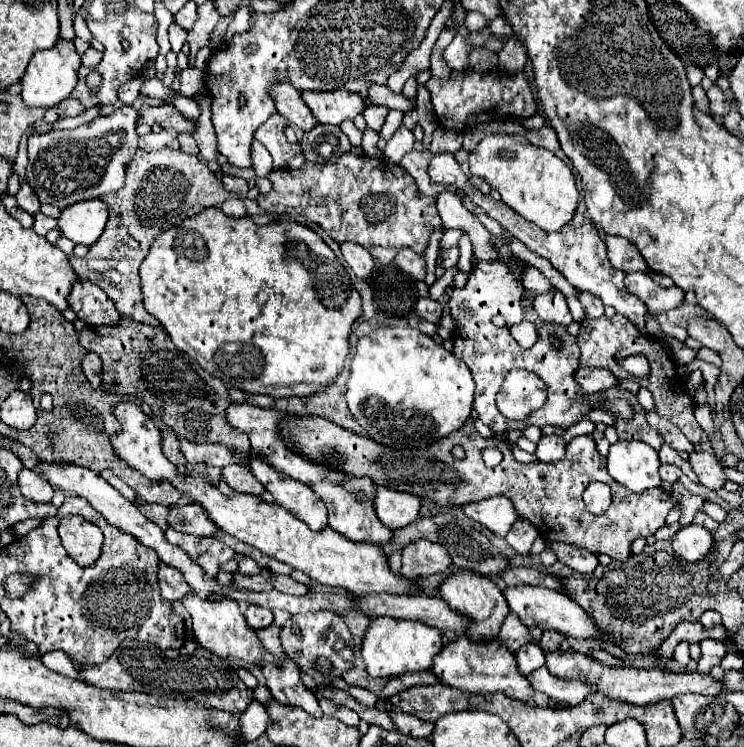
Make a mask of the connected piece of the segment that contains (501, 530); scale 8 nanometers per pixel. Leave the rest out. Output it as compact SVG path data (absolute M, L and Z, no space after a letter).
M504 495L490 497L490 499L478 501L478 503L468 503L462 507L462 511L470 519L482 523L486 529L490 529L492 533L496 533L500 537L506 537L506 533L512 529L512 525L520 519L512 501Z

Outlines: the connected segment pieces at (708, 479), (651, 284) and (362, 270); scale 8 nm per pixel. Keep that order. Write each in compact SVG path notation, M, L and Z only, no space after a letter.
M694 451L690 453L690 465L696 471L696 475L700 477L700 483L712 491L718 491L724 487L726 483L726 475L722 469L722 463L718 461L718 457L714 453L706 453L706 451Z
M628 273L626 275L626 287L630 293L634 293L646 307L648 307L648 317L646 325L650 327L650 333L656 338L663 338L664 333L654 321L654 317L660 311L668 311L674 307L680 307L684 301L684 291L678 287L664 289L656 284L648 273Z
M342 241L340 243L340 251L342 251L346 263L356 273L356 277L366 279L372 273L372 269L374 269L374 257L364 247L360 247L356 243L350 243L350 241Z

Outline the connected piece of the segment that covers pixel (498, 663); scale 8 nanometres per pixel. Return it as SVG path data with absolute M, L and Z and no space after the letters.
M458 637L458 641L450 643L442 649L442 655L434 659L432 673L446 685L452 685L462 691L500 691L512 699L524 699L542 707L564 707L560 701L546 697L542 691L536 691L526 675L518 671L518 663L514 653L510 653L502 643L466 643L466 639Z

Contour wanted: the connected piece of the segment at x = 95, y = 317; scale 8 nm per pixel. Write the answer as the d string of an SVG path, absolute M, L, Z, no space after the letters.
M76 279L72 283L68 305L78 315L78 319L90 327L112 325L120 319L120 313L116 311L114 303L110 303L108 295L98 285L84 279Z

